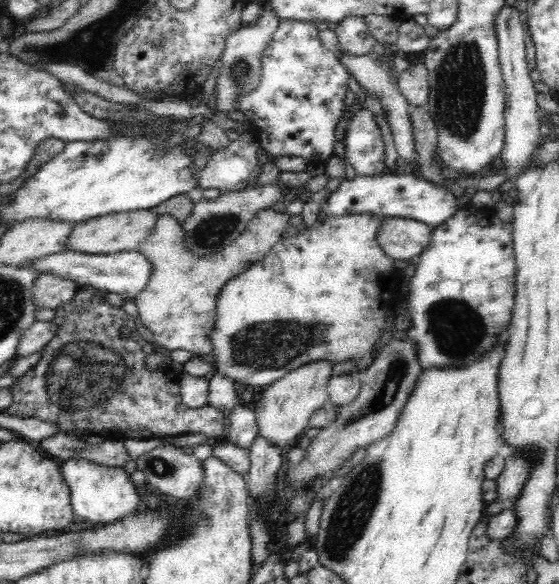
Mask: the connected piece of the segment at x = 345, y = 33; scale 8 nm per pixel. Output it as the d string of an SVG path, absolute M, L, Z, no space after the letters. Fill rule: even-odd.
M362 17L344 18L343 21L338 22L334 32L338 38L337 46L343 55L364 55L372 51L377 43Z

